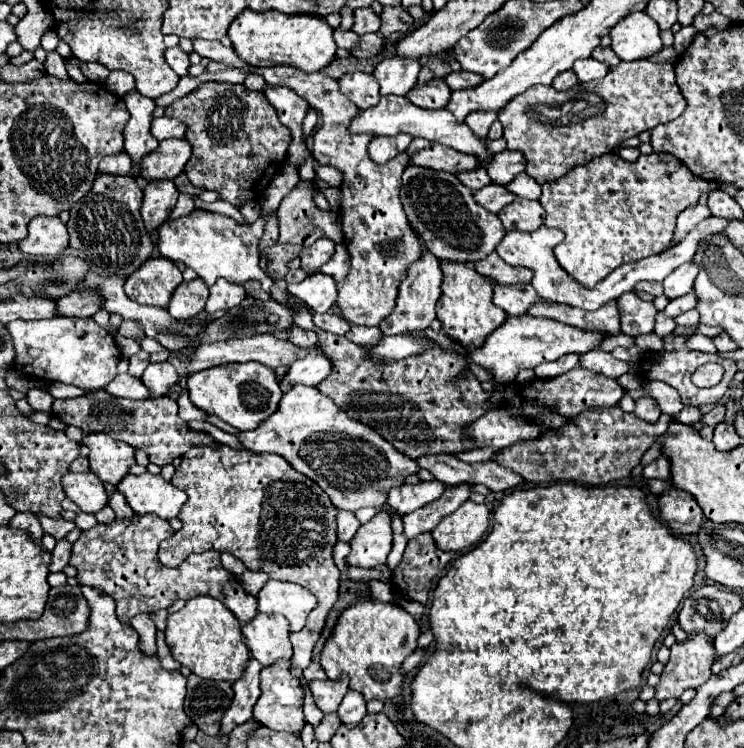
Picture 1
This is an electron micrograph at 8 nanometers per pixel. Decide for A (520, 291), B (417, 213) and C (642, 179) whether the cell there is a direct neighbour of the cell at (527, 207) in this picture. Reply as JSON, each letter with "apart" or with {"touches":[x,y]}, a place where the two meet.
{"A":"apart","B":{"touches":[501,222]},"C":{"touches":[543,211]}}

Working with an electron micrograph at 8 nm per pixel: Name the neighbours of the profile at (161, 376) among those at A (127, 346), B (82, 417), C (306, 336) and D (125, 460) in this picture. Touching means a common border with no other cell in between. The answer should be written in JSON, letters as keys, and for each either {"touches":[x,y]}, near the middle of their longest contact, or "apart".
{"A":"apart","B":{"touches":[157,397]},"C":"apart","D":"apart"}

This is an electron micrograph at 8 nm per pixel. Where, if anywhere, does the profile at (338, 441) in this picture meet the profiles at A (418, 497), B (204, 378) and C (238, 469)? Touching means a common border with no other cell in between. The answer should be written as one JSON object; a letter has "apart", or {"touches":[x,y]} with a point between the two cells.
{"A":{"touches":[390,489]},"B":{"touches":[268,418]},"C":{"touches":[297,471]}}

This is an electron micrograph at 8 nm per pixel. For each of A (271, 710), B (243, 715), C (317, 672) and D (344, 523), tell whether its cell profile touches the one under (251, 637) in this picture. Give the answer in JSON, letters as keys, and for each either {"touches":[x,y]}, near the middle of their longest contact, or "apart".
{"A":{"touches":[276,662]},"B":{"touches":[257,660]},"C":"apart","D":"apart"}

